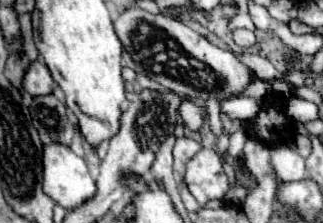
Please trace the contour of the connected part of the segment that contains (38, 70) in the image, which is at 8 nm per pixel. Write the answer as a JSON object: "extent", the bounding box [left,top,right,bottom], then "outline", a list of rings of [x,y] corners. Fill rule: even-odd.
{"extent":[22,59,52,97],"outline":[[[36,59],[28,65],[28,69],[24,71],[22,87],[32,97],[52,93],[52,75],[50,75],[50,71],[42,59]]]}

